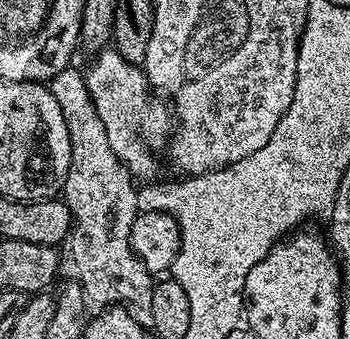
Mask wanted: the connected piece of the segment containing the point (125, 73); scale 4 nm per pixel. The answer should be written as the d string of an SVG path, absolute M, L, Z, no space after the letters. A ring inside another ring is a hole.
M104 49L97 55L100 56L89 65L84 81L102 121L102 129L106 129L106 141L110 141L110 149L114 149L118 161L124 163L131 175L148 181L156 171L156 154L169 146L173 116L167 106L152 107L154 92L137 64L125 61L115 49Z

